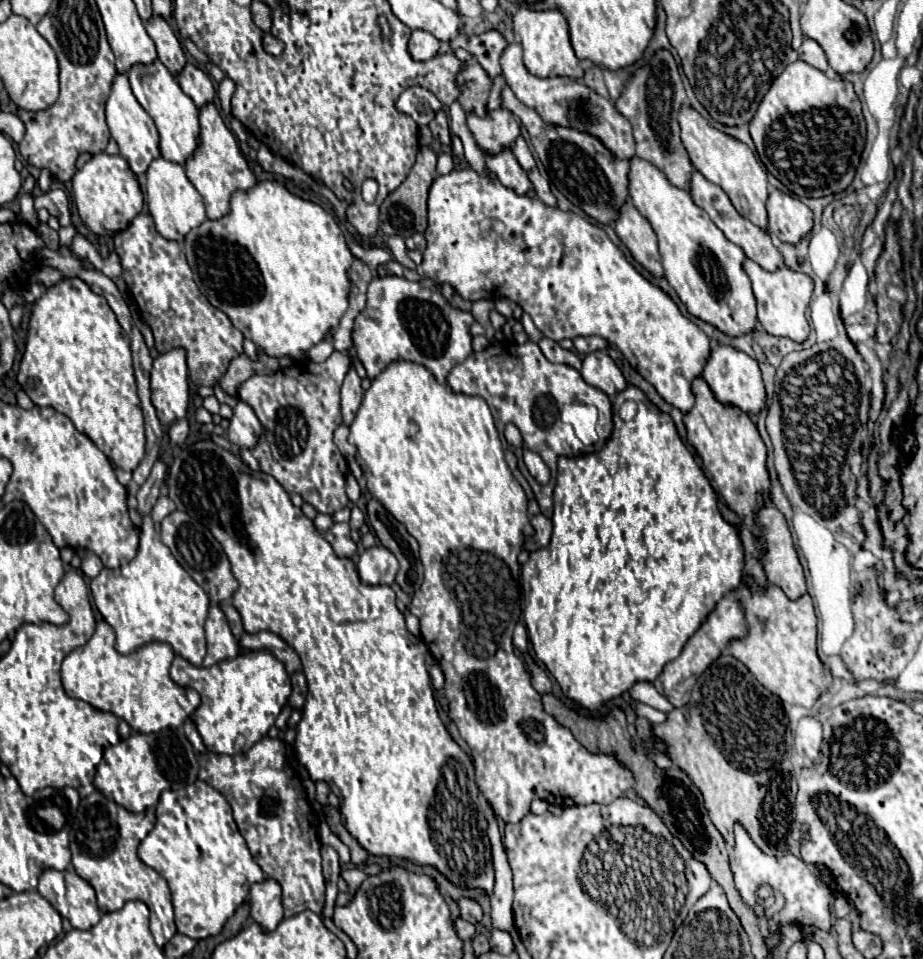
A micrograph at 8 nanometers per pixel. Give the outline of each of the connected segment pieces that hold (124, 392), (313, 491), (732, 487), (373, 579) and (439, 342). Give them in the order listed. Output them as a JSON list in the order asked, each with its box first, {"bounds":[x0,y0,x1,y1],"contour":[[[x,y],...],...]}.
[{"bounds":[17,278,145,472],"contour":[[[69,278],[57,286],[49,286],[31,306],[25,354],[21,358],[17,382],[37,406],[55,408],[69,416],[75,428],[103,450],[117,468],[133,472],[143,460],[145,426],[127,336],[107,300],[95,294],[81,278]]]},{"bounds":[237,352,349,514],"contour":[[[333,352],[325,362],[311,362],[311,360],[299,360],[289,368],[281,368],[275,374],[253,374],[249,380],[245,380],[237,396],[241,402],[249,404],[259,422],[263,424],[263,436],[251,452],[243,452],[241,458],[247,460],[245,464],[252,471],[267,472],[283,484],[283,488],[293,494],[301,494],[305,502],[309,502],[317,512],[321,514],[335,514],[337,510],[345,508],[349,504],[349,498],[345,494],[345,472],[347,472],[347,462],[337,450],[333,442],[333,432],[341,424],[341,412],[339,412],[339,388],[341,382],[349,370],[349,354],[347,352]]]},{"bounds":[683,376,769,518],"contour":[[[701,376],[691,382],[691,390],[695,394],[695,404],[683,414],[687,442],[701,456],[703,468],[713,476],[713,482],[719,486],[719,492],[729,508],[743,518],[755,516],[755,508],[759,508],[763,498],[769,494],[769,474],[765,468],[767,448],[755,424],[737,406],[719,402]]]},{"bounds":[357,546,399,584],"contour":[[[371,546],[361,552],[357,562],[359,576],[365,584],[393,584],[395,574],[399,570],[399,562],[393,552],[385,546]]]},{"bounds":[351,276,473,384],"contour":[[[377,276],[369,282],[365,312],[357,314],[351,338],[371,380],[391,364],[391,360],[401,358],[423,364],[441,384],[445,384],[451,368],[473,352],[469,334],[471,322],[473,316],[451,308],[441,296],[439,284],[429,278],[411,282],[401,276]]]}]

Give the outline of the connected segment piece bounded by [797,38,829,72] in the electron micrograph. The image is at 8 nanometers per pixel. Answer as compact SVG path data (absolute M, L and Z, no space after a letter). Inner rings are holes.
M811 38L803 40L803 44L801 44L801 48L797 50L797 54L799 54L799 58L801 58L803 62L811 64L811 66L817 68L817 70L823 70L823 72L825 72L825 70L829 68L823 48L821 48L815 40L811 40Z

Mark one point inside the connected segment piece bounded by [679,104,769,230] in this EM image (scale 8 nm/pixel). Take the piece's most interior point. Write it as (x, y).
(724, 160)

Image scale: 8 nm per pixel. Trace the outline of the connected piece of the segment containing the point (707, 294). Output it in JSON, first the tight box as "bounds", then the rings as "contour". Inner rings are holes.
{"bounds":[629,156,755,336],"contour":[[[637,156],[629,164],[629,200],[653,226],[665,278],[687,310],[729,336],[755,330],[755,296],[751,292],[751,280],[743,272],[745,252],[729,242],[709,214],[691,200],[689,192],[673,186],[657,166]]]}

